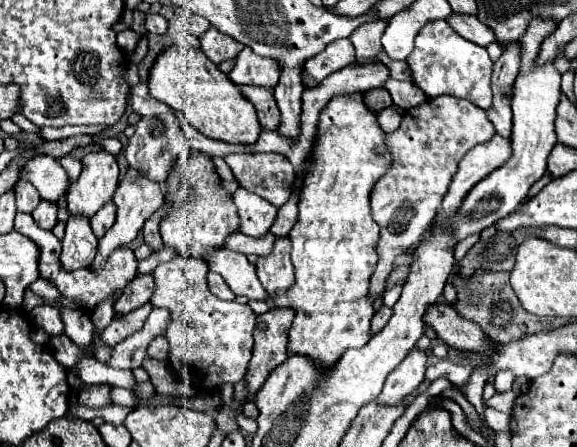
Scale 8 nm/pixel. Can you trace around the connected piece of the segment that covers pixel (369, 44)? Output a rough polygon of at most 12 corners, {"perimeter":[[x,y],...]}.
{"perimeter":[[388,19],[362,23],[348,37],[356,49],[354,65],[368,65],[382,51]]}

